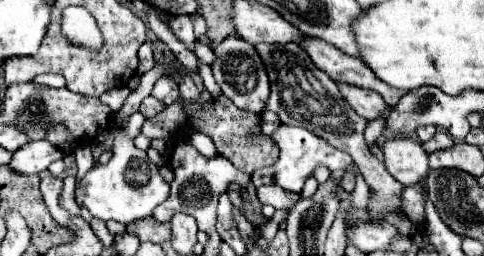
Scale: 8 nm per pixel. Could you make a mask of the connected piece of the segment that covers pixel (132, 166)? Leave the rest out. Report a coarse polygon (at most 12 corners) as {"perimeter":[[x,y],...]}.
{"perimeter":[[129,116],[113,158],[91,168],[75,198],[99,220],[149,218],[169,184],[133,146]]}

